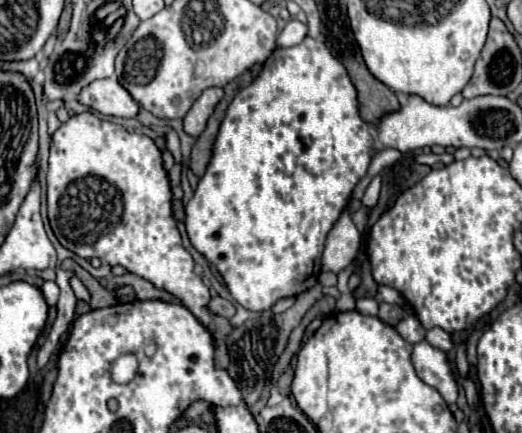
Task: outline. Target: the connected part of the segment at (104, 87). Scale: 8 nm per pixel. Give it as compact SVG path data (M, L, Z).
M96 79L94 83L88 83L76 99L102 113L102 115L114 115L114 117L136 117L140 111L138 103L130 97L130 93L118 83L118 79Z

